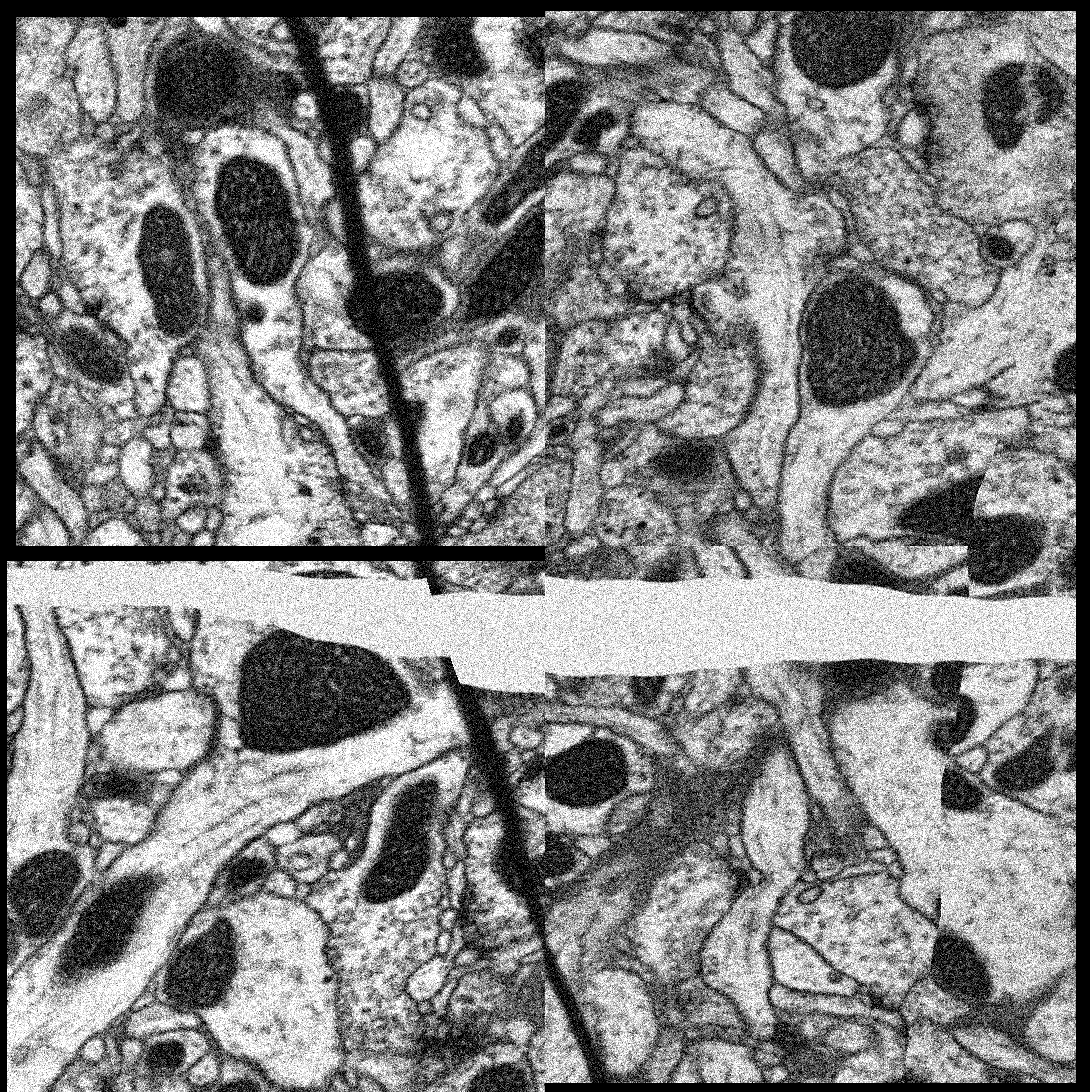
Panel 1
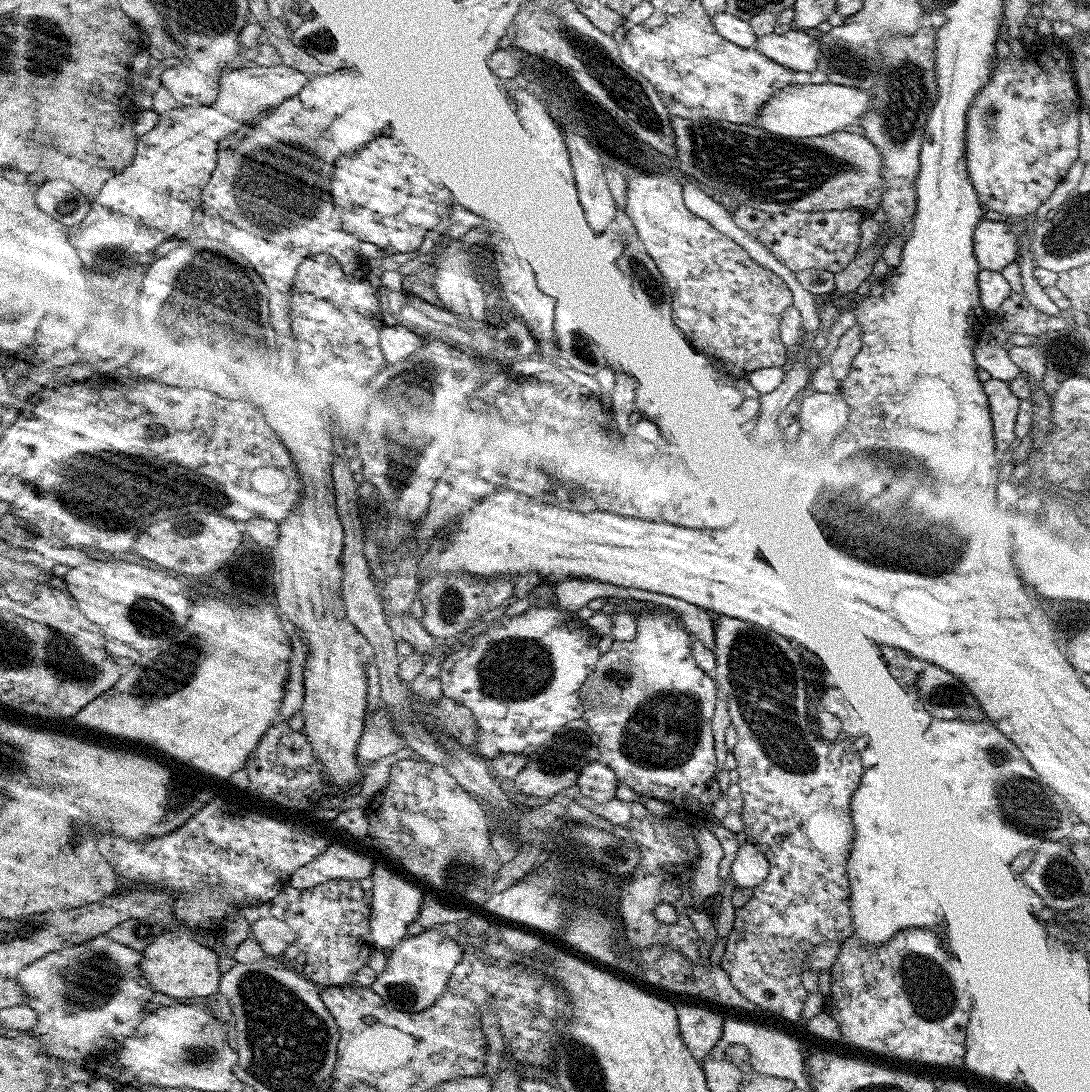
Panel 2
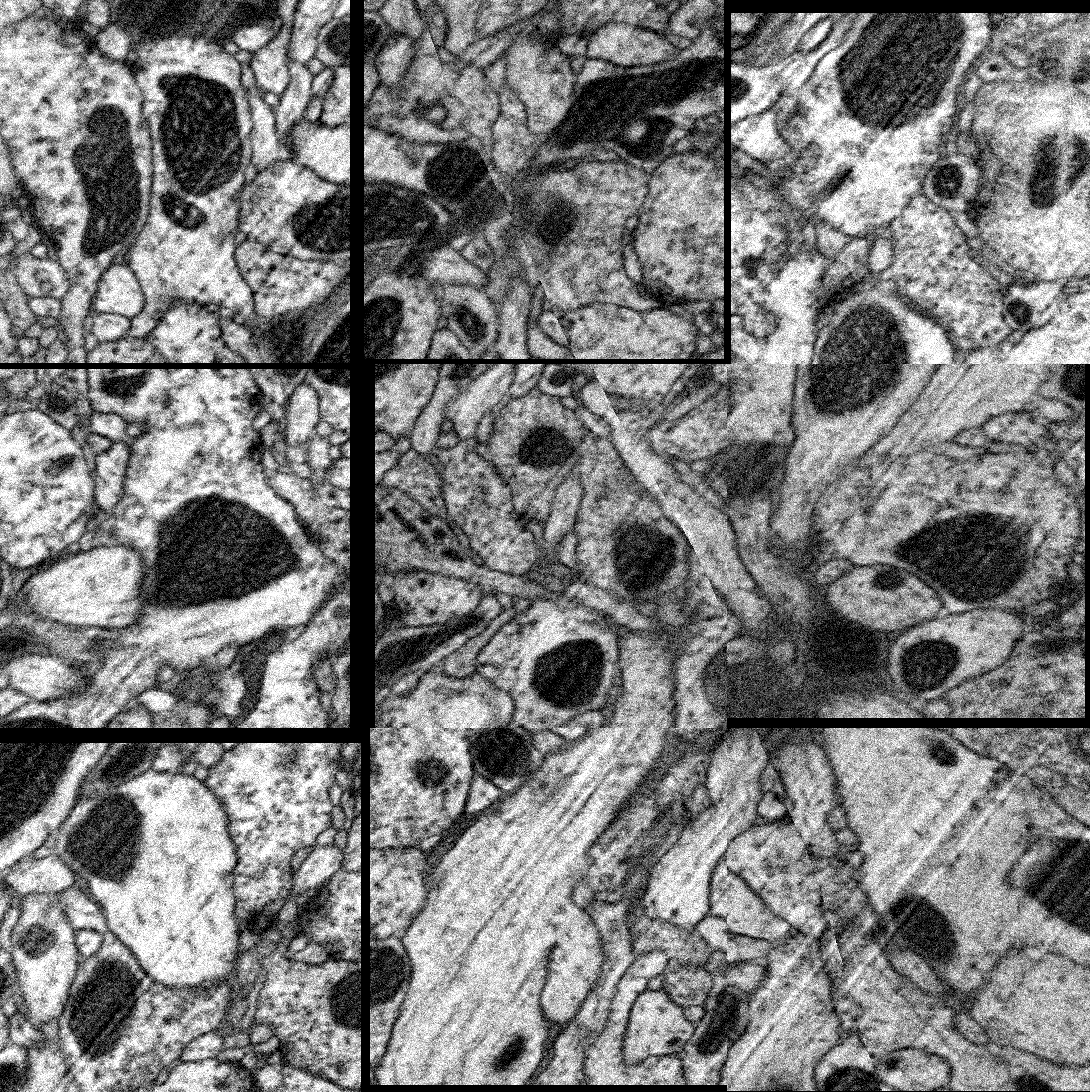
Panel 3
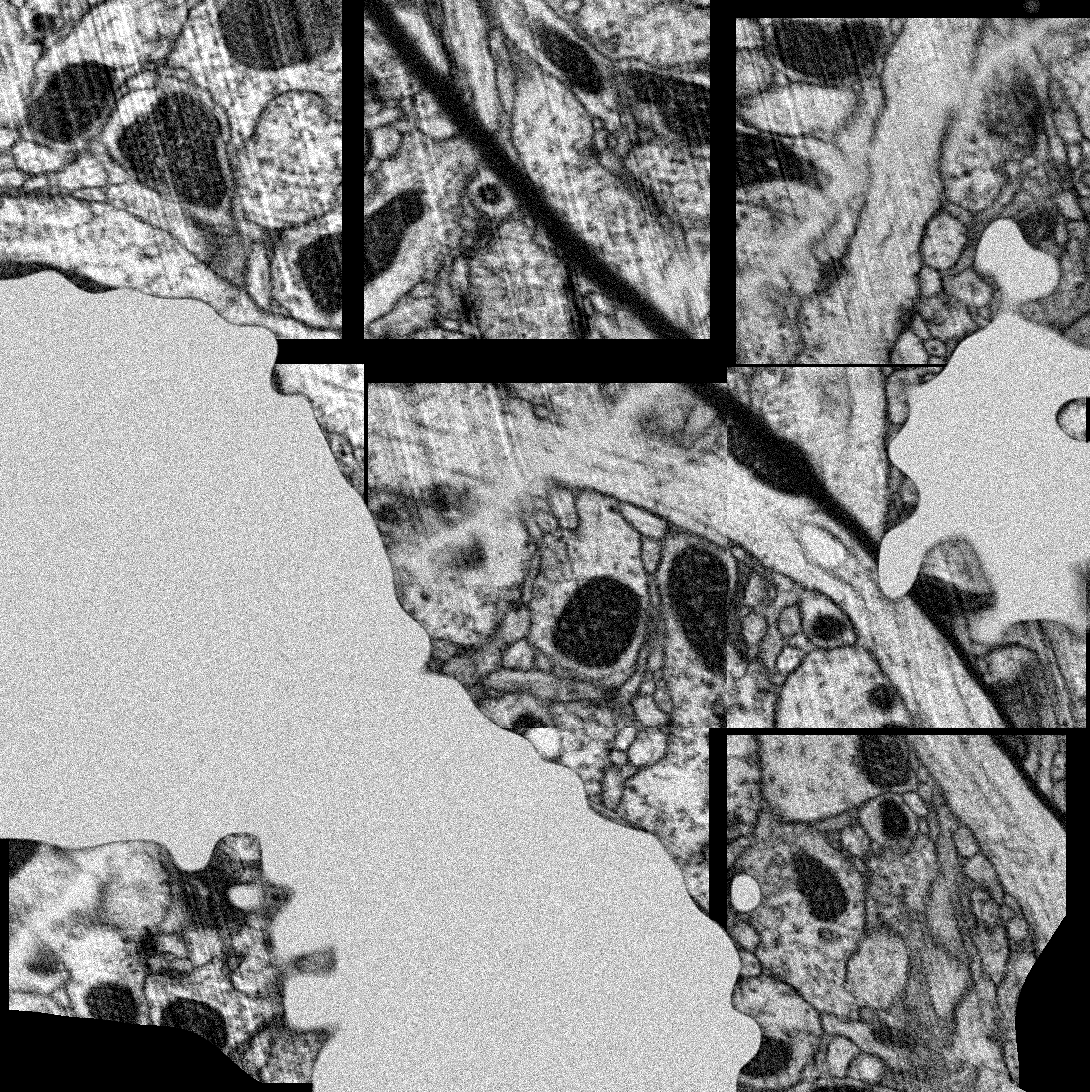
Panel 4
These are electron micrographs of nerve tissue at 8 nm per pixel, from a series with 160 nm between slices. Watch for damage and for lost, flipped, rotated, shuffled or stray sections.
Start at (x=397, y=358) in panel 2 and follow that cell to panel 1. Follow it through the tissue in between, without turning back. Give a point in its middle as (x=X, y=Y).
(x=618, y=409)

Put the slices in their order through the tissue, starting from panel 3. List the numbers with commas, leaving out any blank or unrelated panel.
3, 1, 2, 4

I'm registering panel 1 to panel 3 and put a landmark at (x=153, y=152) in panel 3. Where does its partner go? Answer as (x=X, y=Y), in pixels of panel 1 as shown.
(x=216, y=240)

